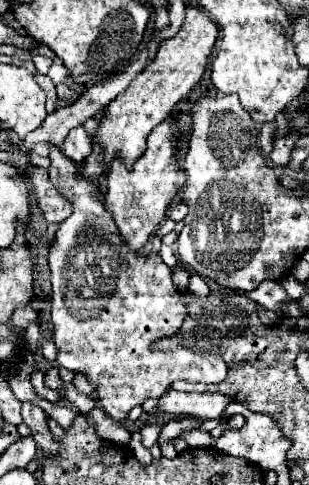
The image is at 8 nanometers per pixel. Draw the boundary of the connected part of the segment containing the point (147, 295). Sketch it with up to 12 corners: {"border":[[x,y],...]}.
{"border":[[49,152],[71,202],[49,248],[57,364],[117,422],[221,356],[151,352],[187,314],[97,188]]}

